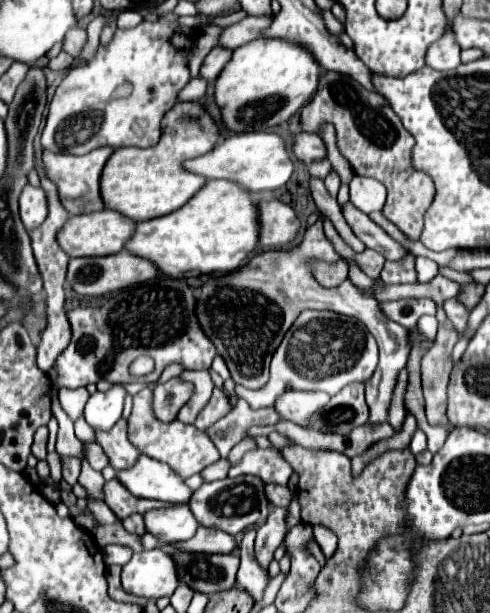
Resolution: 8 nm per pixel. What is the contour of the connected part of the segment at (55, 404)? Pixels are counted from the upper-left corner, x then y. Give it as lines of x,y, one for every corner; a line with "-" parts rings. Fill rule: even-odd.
56,388
50,390
50,396
52,396
52,414
56,416
58,426
60,426
58,440
56,440
56,452
62,454
62,456
76,456
76,458
80,458
82,442
74,436
74,422
60,408
60,402
58,402
58,396
56,396

